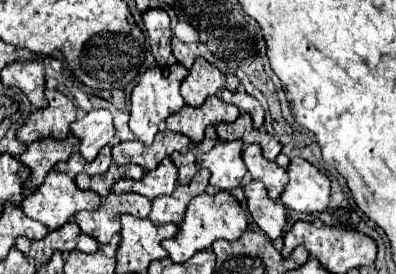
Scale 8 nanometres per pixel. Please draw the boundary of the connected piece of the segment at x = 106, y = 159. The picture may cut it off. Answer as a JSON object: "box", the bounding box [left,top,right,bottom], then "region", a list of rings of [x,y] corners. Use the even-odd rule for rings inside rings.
{"box":[82,145,112,175],"region":[[[108,145],[108,147],[104,147],[92,163],[86,163],[86,165],[84,165],[84,169],[82,169],[82,171],[84,171],[84,173],[88,173],[88,175],[104,175],[104,173],[108,171],[110,163],[112,163],[110,149],[112,149],[110,145]]]}

